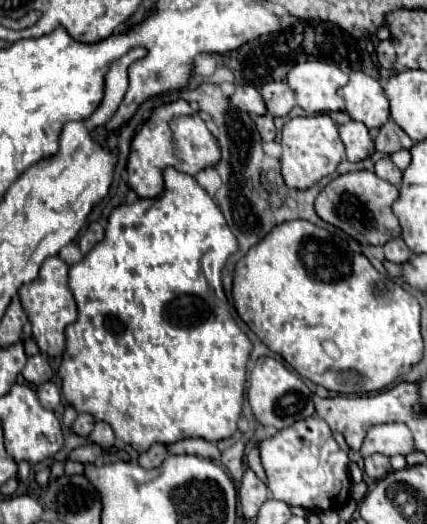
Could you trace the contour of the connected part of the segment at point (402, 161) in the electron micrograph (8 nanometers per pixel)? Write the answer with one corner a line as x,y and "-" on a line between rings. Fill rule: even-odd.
400,149
400,151
392,153
392,155
390,155
390,159
392,159
392,163
394,163
398,169
402,169
402,171
404,171
404,169
410,165
410,151

